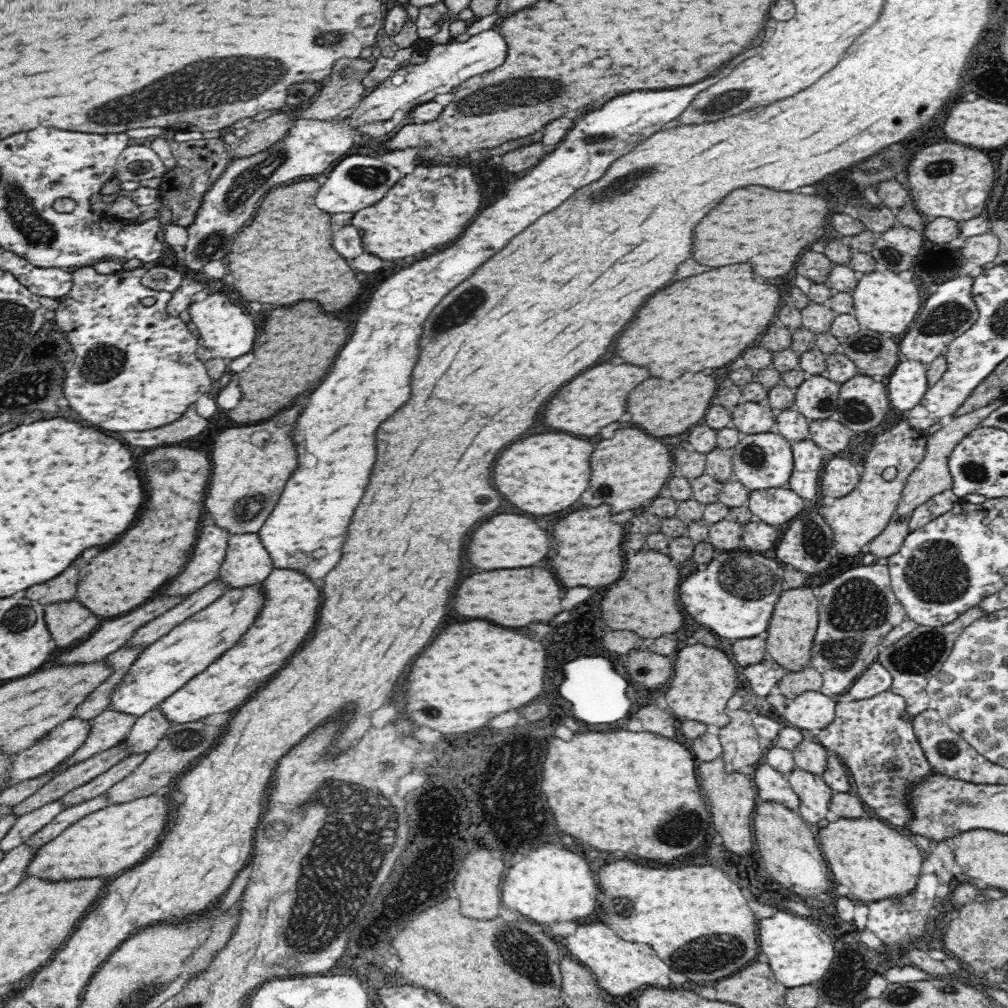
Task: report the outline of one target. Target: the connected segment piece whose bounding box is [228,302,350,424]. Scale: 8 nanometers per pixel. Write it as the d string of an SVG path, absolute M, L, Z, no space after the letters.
M300 302L300 304L294 304L290 308L272 310L270 316L264 322L264 328L266 328L268 340L264 342L264 346L254 350L254 362L244 372L238 374L238 384L242 388L244 398L240 400L240 404L234 410L228 412L228 416L232 420L242 422L242 424L260 422L260 420L266 420L266 418L274 416L278 412L278 408L288 406L298 394L302 394L304 390L316 386L316 382L328 372L328 368L334 362L336 354L340 352L340 348L346 344L346 340L350 336L344 322L326 316L316 302Z

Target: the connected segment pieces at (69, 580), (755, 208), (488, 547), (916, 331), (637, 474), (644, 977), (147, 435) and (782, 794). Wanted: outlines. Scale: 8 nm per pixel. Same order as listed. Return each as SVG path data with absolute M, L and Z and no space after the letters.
M70 564L64 574L48 580L46 584L36 584L30 590L24 592L26 598L36 600L40 604L52 604L52 602L62 602L62 600L72 600L76 596L76 586L78 586L78 574L80 568L76 564Z
M762 186L740 188L700 220L694 232L692 258L712 268L748 262L752 264L752 278L776 278L790 272L798 254L824 236L828 214L828 200L820 196L776 192Z
M498 514L480 524L476 532L472 532L472 540L468 542L466 558L482 568L482 570L498 570L498 568L524 568L542 560L552 548L550 536L542 530L534 520L518 514Z
M969 274L960 277L953 278L938 285L937 290L931 293L924 302L924 306L920 307L916 318L912 320L912 325L908 328L906 335L902 338L898 344L899 352L902 356L905 356L908 360L916 360L928 366L936 360L936 358L942 358L947 354L948 346L958 337L966 332L966 329L970 329L979 317L979 310L974 302L972 296L972 285L974 277Z
M638 428L618 430L610 440L602 440L596 444L590 460L592 476L588 484L588 492L580 496L580 502L590 506L608 504L612 514L623 510L634 510L658 497L662 485L672 475L672 449L666 448L656 437L646 436Z
M593 920L578 921L576 931L566 936L568 955L587 967L599 987L614 996L624 996L634 990L644 990L648 986L669 988L670 968L652 952L648 944L628 942L620 938L606 923Z
M192 406L172 424L166 424L154 430L144 430L144 432L124 432L122 438L132 446L144 446L144 448L170 446L170 444L188 440L192 436L198 436L206 426L208 426L208 420L200 418Z
M768 763L760 764L753 773L755 788L758 788L758 795L762 800L775 800L790 808L790 811L797 811L800 807L798 795L793 791L791 784L785 774L778 772Z

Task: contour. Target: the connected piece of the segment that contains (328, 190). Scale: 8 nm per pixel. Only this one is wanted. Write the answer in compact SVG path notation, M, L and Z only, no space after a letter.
M376 154L346 155L328 173L327 180L318 189L316 206L324 212L358 212L362 208L372 206L376 200L384 198L384 194L402 178L403 174L391 164L384 162Z

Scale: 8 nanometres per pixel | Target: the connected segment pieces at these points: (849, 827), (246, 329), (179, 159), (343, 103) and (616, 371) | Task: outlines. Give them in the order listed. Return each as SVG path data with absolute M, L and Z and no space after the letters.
M838 818L818 827L817 840L822 856L836 884L844 884L861 901L878 901L892 896L906 896L920 877L924 852L901 830L890 828L874 818Z
M210 293L202 300L192 301L187 309L200 335L200 344L208 348L213 357L238 358L252 350L256 338L256 324L242 312L242 308L232 304L228 296Z
M221 136L212 139L202 138L200 140L187 140L184 142L172 140L169 145L170 153L176 162L161 177L159 187L157 188L156 201L160 201L161 207L165 207L171 211L170 222L172 224L187 228L195 218L195 212L202 200L203 194L211 188L213 182L222 174L226 166L228 166L228 162L231 159L227 152L229 145L224 142Z
M372 58L367 61L355 59L340 59L333 68L328 80L324 82L316 96L307 103L302 109L292 116L295 120L322 120L330 121L332 118L338 117L348 109L353 108L363 97L367 91L362 87L362 78L369 74L370 68L372 68Z
M600 364L594 366L576 378L572 378L552 400L546 404L542 412L542 422L550 428L574 434L574 436L594 436L600 432L600 428L620 420L620 416L626 412L626 396L632 388L636 388L640 382L648 378L646 368L628 366L628 364Z

